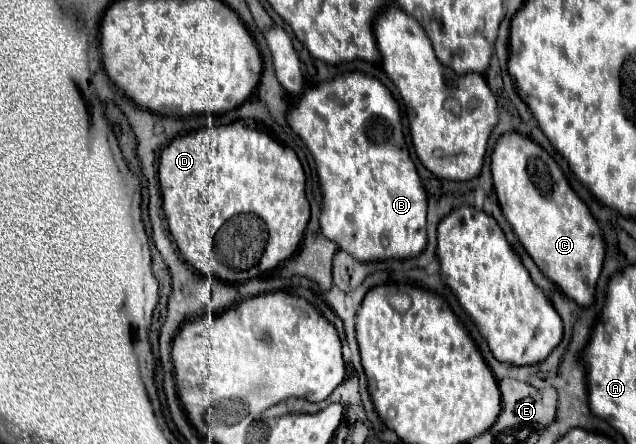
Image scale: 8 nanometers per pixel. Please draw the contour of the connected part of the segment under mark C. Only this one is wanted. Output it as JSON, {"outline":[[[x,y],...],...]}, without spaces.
{"outline":[[[506,133],[498,139],[494,153],[492,153],[492,177],[494,177],[494,189],[500,201],[500,207],[510,221],[514,233],[518,235],[520,243],[528,251],[528,255],[534,259],[536,267],[560,287],[560,291],[576,301],[580,307],[590,307],[594,303],[596,283],[602,271],[604,263],[604,237],[598,221],[586,207],[586,203],[572,191],[568,185],[562,169],[558,163],[532,139],[520,135],[520,133]]]}

